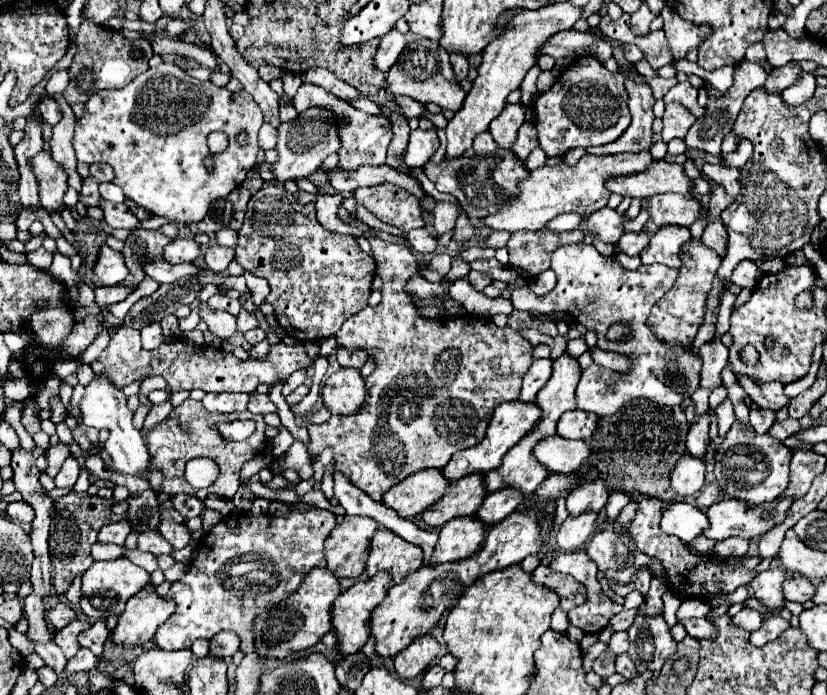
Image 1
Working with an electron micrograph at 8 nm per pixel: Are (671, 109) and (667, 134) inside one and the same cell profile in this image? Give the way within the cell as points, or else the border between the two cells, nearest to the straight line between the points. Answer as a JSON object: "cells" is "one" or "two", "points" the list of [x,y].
{"cells":"one","points":[[677,118]]}

